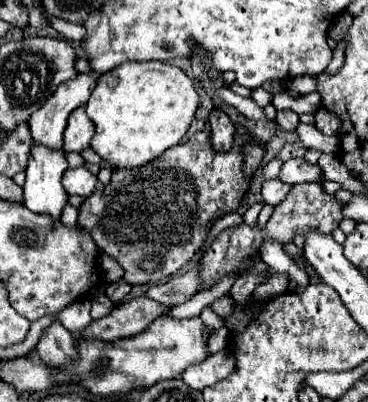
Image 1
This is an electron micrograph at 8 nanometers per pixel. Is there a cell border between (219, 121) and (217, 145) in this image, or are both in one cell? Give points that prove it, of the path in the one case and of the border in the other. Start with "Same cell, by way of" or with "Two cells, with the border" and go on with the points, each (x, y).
Same cell, by way of (224, 133)

